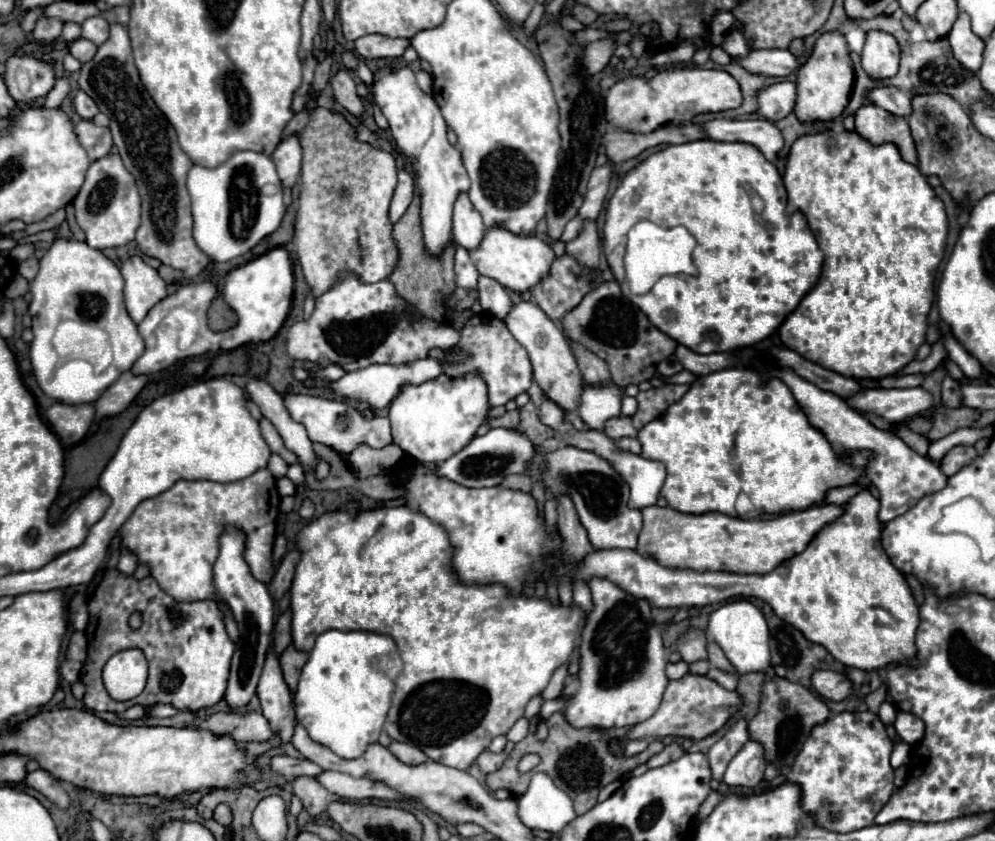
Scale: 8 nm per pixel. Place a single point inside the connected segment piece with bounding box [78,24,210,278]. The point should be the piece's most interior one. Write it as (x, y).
(145, 139)

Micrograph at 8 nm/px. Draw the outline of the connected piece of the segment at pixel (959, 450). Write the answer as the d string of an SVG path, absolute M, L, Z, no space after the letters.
M956 446L952 448L942 460L940 460L940 470L946 476L954 476L960 468L968 466L976 458L976 450L972 446Z

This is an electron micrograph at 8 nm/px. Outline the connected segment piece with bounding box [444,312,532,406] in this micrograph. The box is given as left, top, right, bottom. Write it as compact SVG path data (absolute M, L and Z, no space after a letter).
M480 312L480 314L474 314L472 318L468 318L460 330L460 340L454 346L454 350L464 352L468 358L462 362L452 362L452 364L450 364L450 360L446 360L444 372L452 378L458 378L466 372L482 374L488 384L490 406L504 406L508 400L516 398L518 394L522 394L530 388L532 366L530 366L528 354L514 340L514 336L506 330L506 324L500 318L496 318L494 314Z

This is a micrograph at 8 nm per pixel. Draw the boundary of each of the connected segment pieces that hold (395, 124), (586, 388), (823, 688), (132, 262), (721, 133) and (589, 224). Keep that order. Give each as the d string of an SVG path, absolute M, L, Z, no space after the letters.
M404 66L402 70L384 68L376 72L374 94L376 104L388 118L398 148L408 156L412 170L418 174L418 186L422 192L420 214L426 248L432 254L440 254L452 240L452 206L458 194L470 188L470 178L462 164L462 156L446 138L446 122L438 110L438 104L432 96L424 94L418 88L414 72L408 66Z
M584 382L580 392L578 414L584 420L584 424L588 424L588 428L602 430L606 420L620 416L622 396L624 396L622 388L616 386L614 382L602 386L590 386Z
M818 670L812 674L812 688L824 700L840 702L852 694L852 682L848 676L832 672L832 670Z
M132 256L122 264L122 276L126 280L126 310L130 318L138 324L154 304L168 296L168 286L160 278L158 270L148 266L140 256Z
M708 120L700 124L706 138L718 142L746 142L756 146L770 162L782 150L780 130L768 120Z
M586 220L580 234L566 244L566 252L572 254L578 262L588 268L598 268L598 254L600 254L600 240L596 222Z

